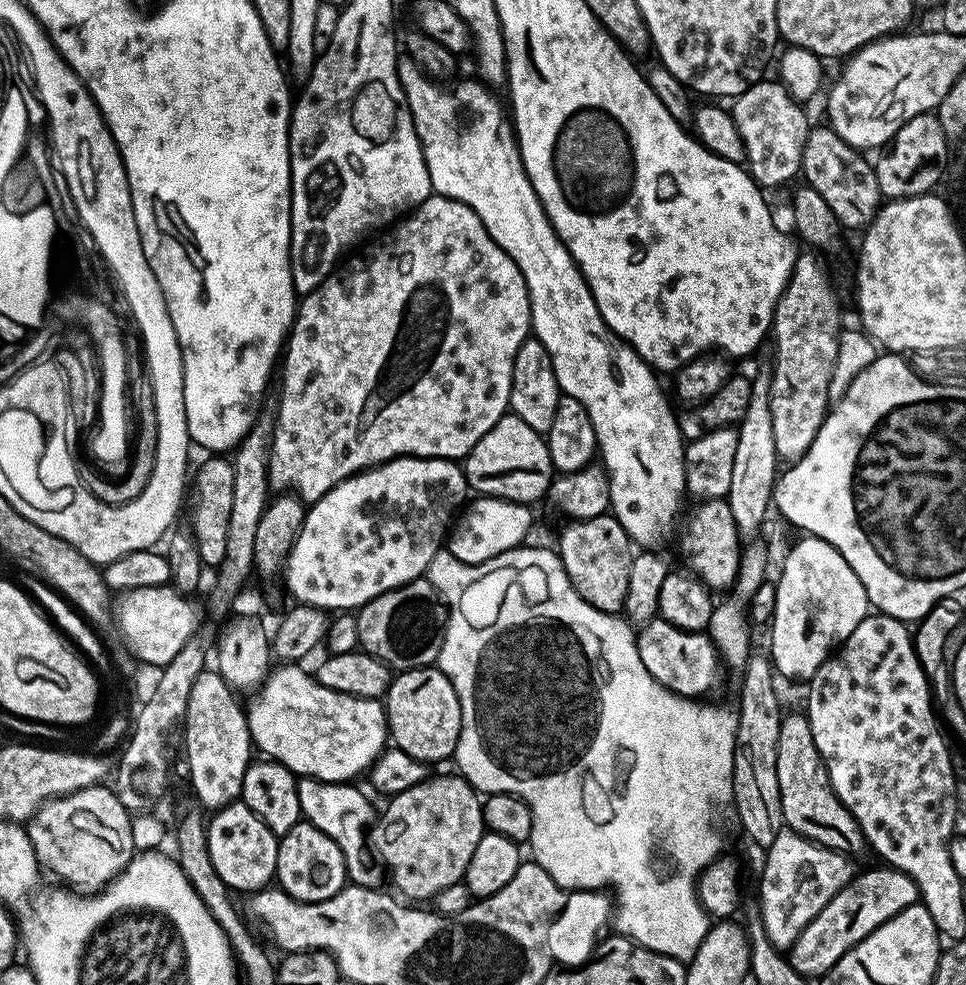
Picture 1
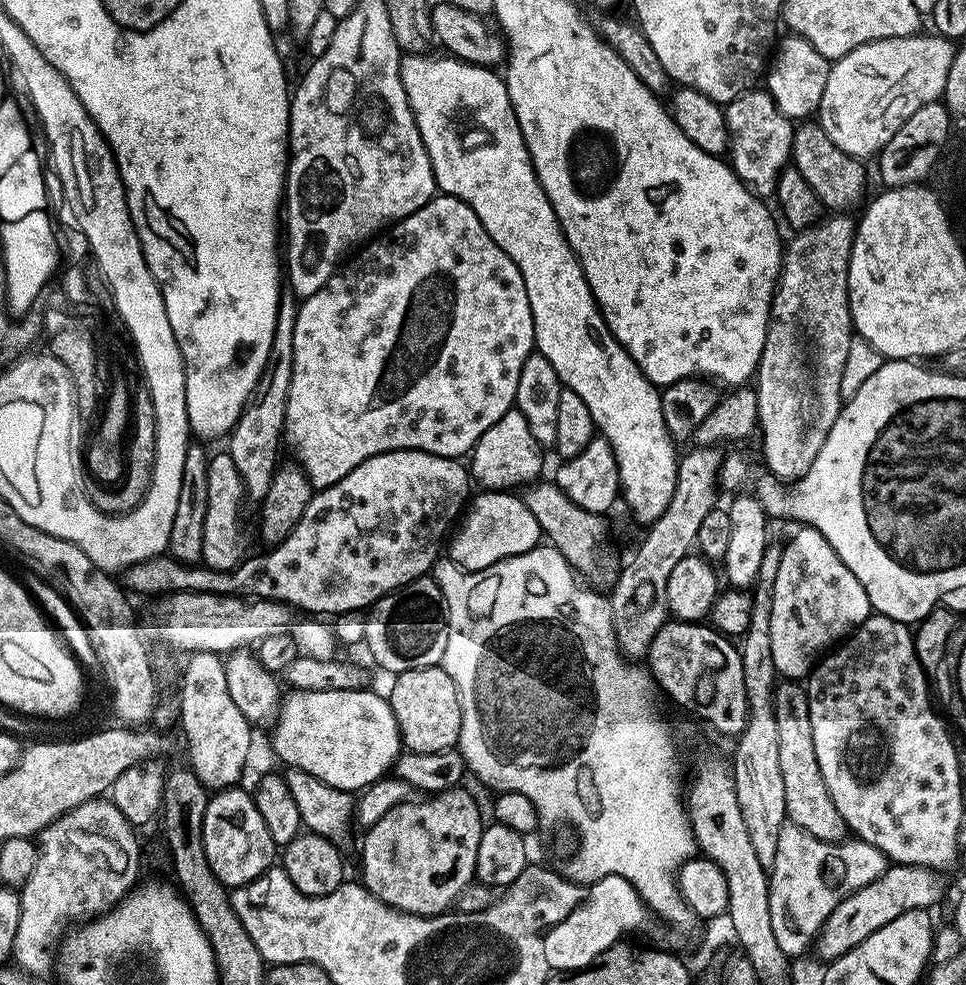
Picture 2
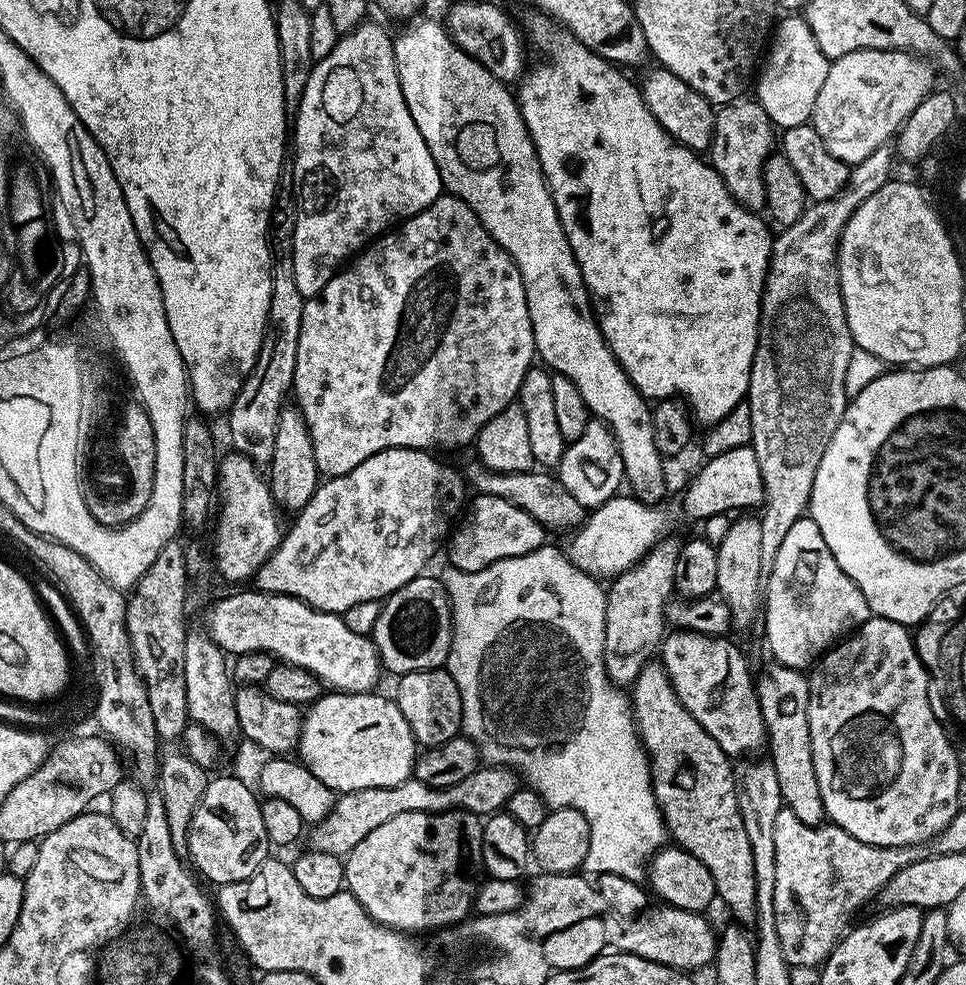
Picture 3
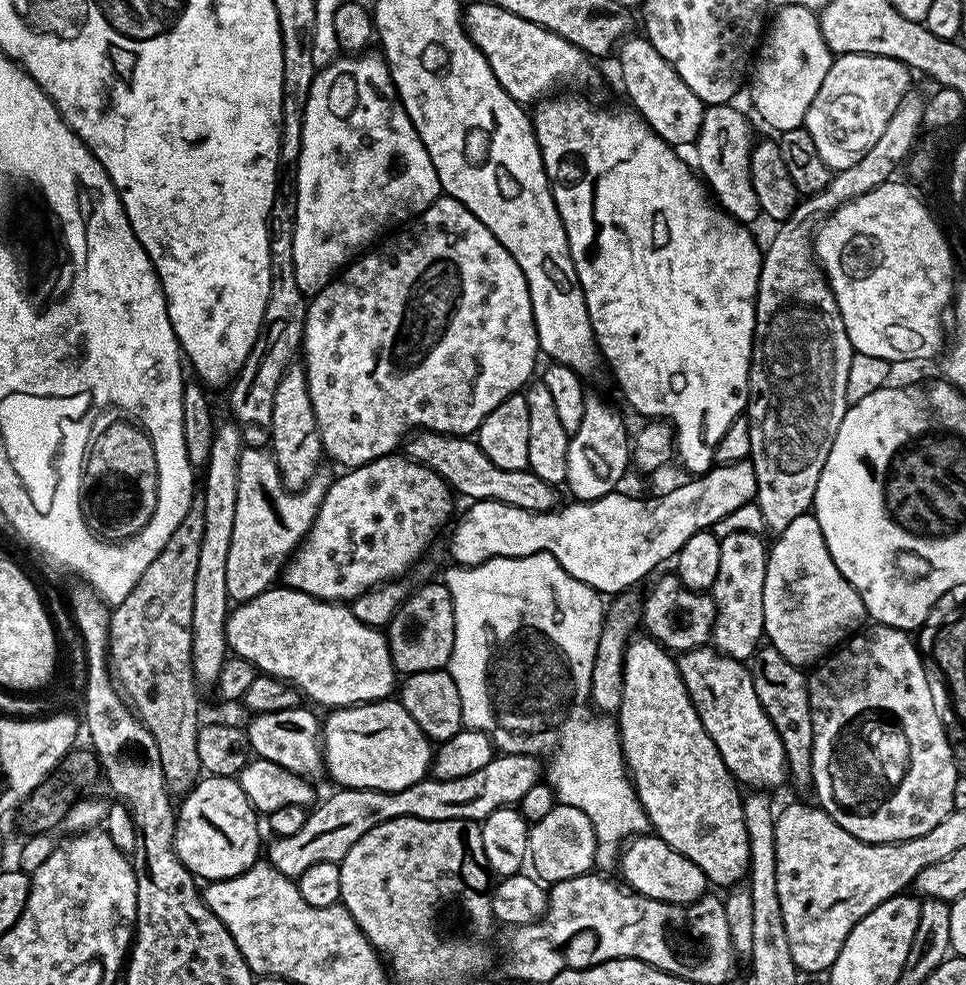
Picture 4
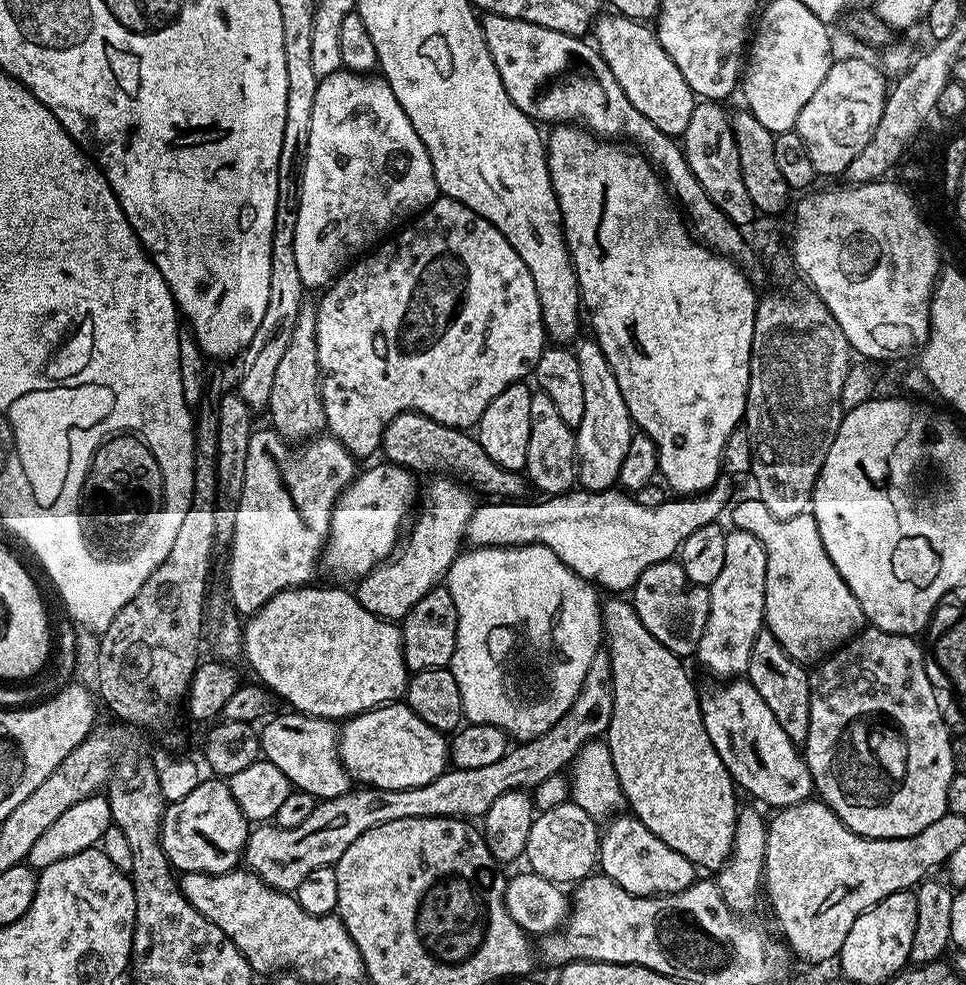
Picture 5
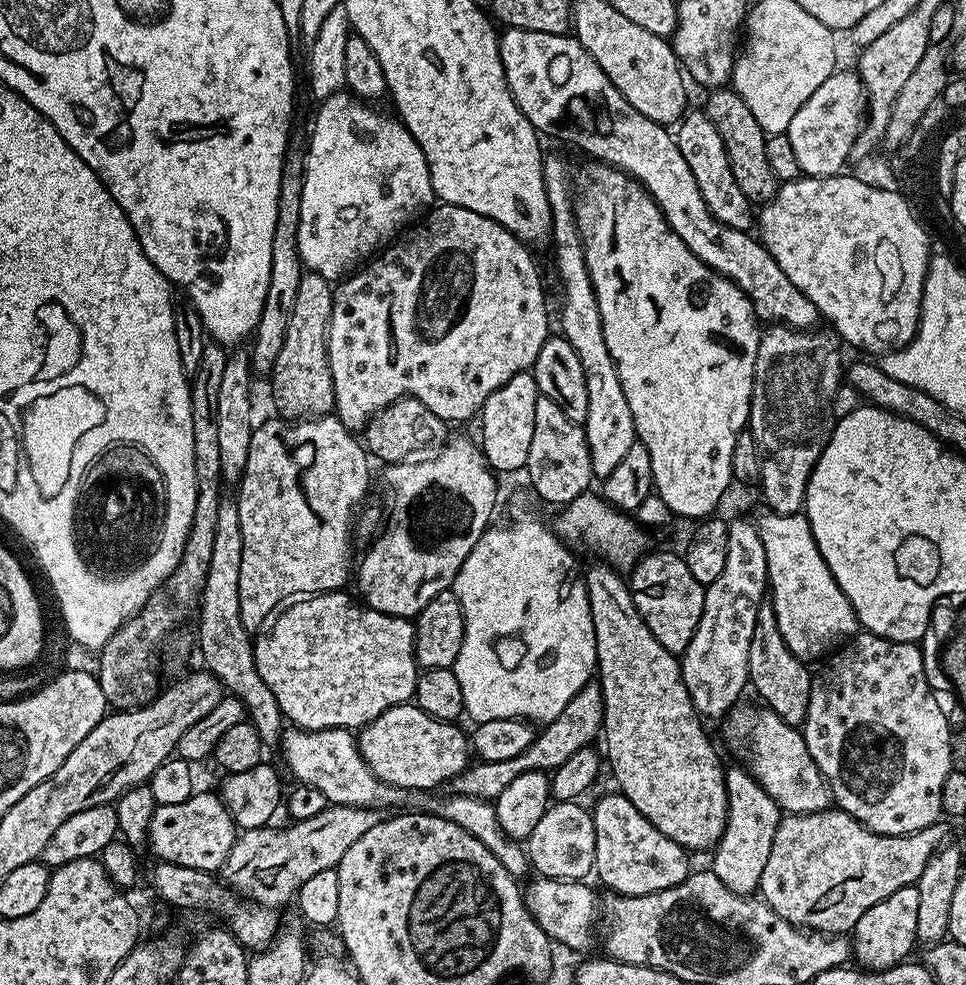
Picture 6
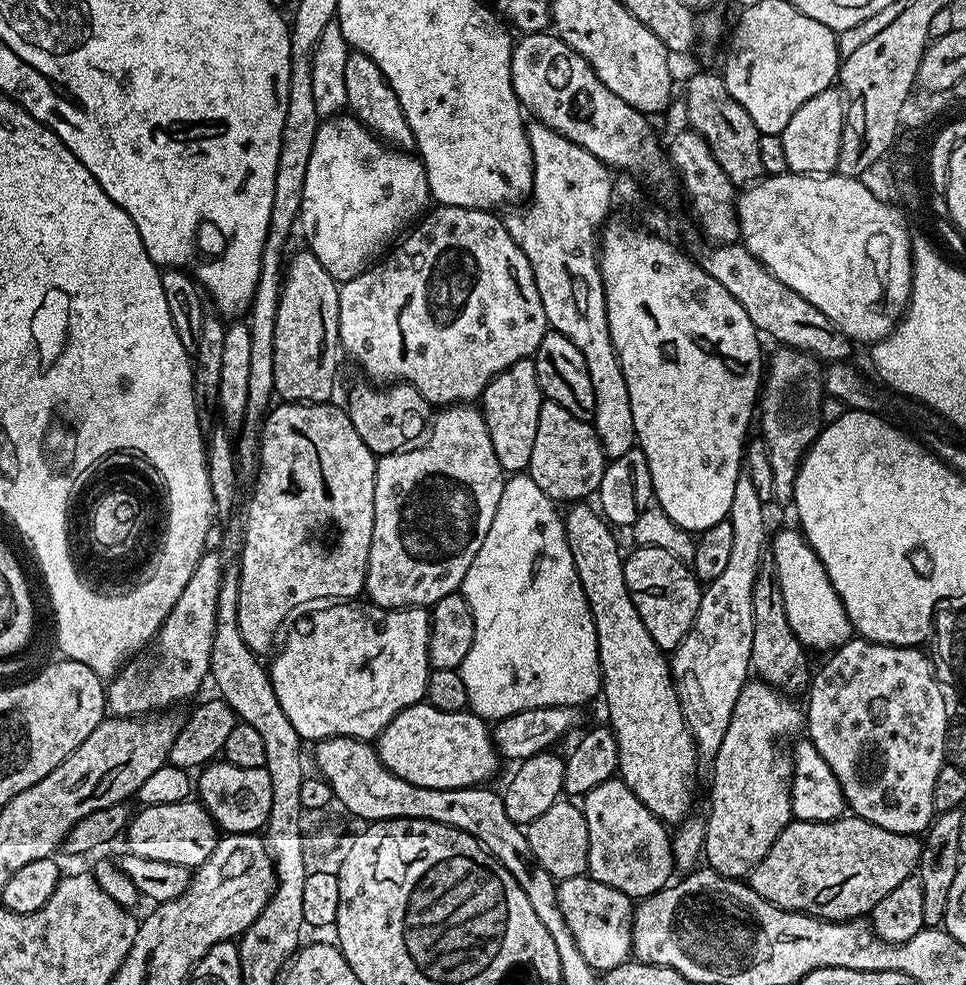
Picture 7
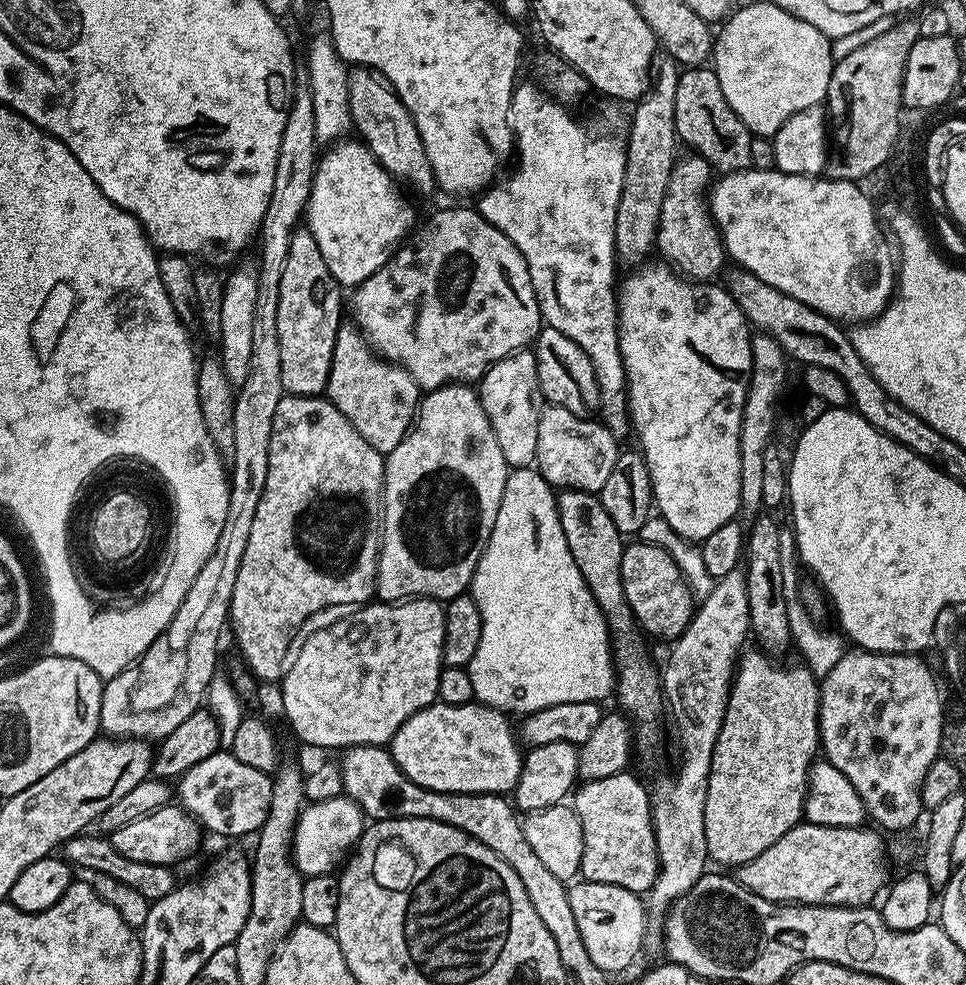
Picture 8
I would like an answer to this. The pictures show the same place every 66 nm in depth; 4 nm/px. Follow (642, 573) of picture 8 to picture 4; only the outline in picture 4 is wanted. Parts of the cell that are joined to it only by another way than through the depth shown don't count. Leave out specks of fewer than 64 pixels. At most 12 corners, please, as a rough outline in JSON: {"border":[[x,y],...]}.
{"border":[[675,574],[642,600],[647,635],[676,654],[711,641],[716,604]]}

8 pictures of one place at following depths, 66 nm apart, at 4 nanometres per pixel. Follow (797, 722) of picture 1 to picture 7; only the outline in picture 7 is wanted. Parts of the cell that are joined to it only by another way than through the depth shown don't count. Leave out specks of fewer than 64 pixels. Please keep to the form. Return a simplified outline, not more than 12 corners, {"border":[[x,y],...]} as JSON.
{"border":[[776,569],[754,578],[751,671],[785,694],[810,683]]}

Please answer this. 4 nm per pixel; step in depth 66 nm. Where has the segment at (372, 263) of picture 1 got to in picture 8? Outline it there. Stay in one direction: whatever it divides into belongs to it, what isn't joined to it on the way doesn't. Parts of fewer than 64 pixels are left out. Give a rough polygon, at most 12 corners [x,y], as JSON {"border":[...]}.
{"border":[[444,208],[355,285],[421,389],[471,385],[542,317],[526,258]]}

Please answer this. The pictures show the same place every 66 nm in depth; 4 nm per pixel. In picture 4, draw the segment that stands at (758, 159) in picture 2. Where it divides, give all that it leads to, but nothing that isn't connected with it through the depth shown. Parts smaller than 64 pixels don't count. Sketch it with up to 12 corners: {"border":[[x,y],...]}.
{"border":[[705,107],[694,164],[741,224],[762,216],[750,178],[747,118]]}

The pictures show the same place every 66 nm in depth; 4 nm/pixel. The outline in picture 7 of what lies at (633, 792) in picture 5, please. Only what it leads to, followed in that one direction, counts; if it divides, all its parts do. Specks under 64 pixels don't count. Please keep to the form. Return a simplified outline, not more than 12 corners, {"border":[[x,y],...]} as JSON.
{"border":[[591,503],[564,533],[598,634],[618,776],[689,819],[692,741],[665,649]]}

